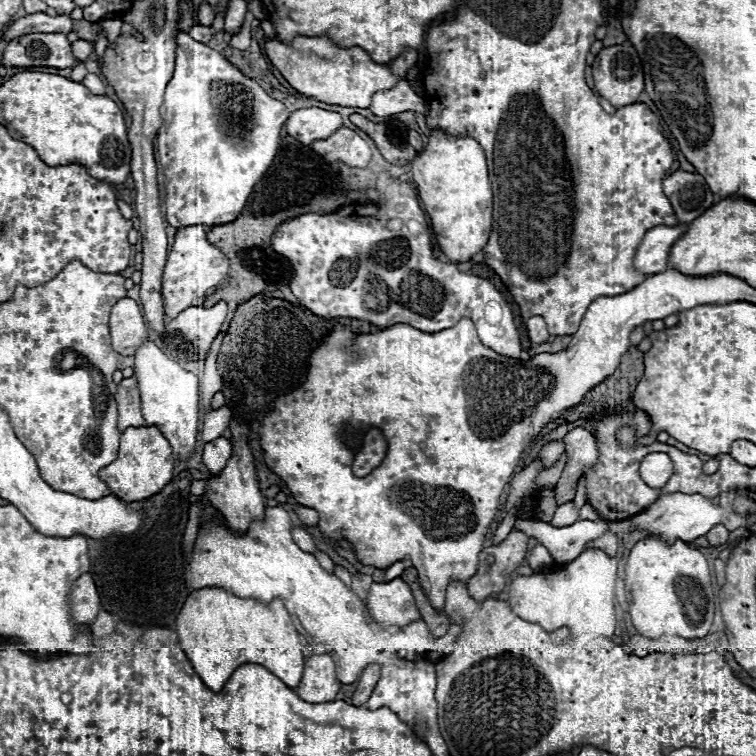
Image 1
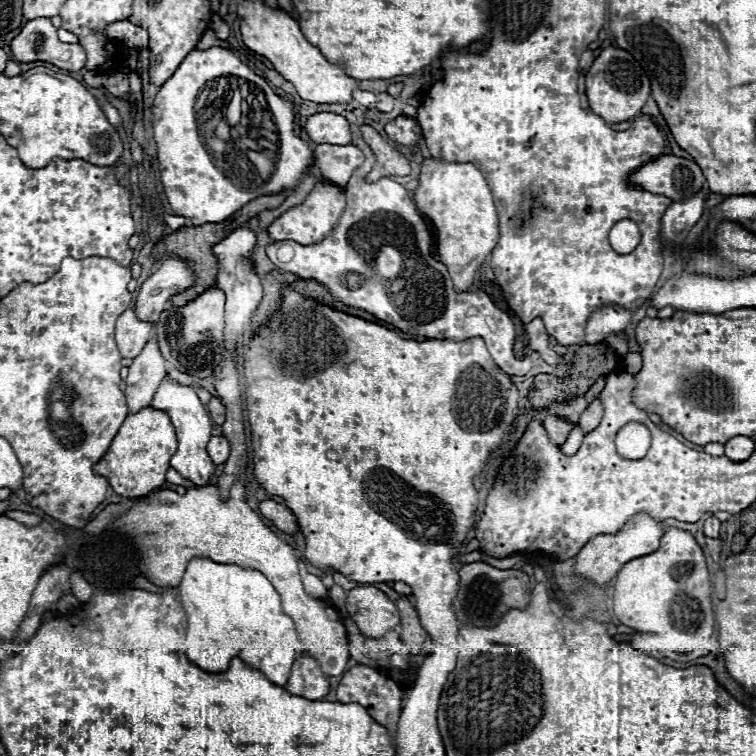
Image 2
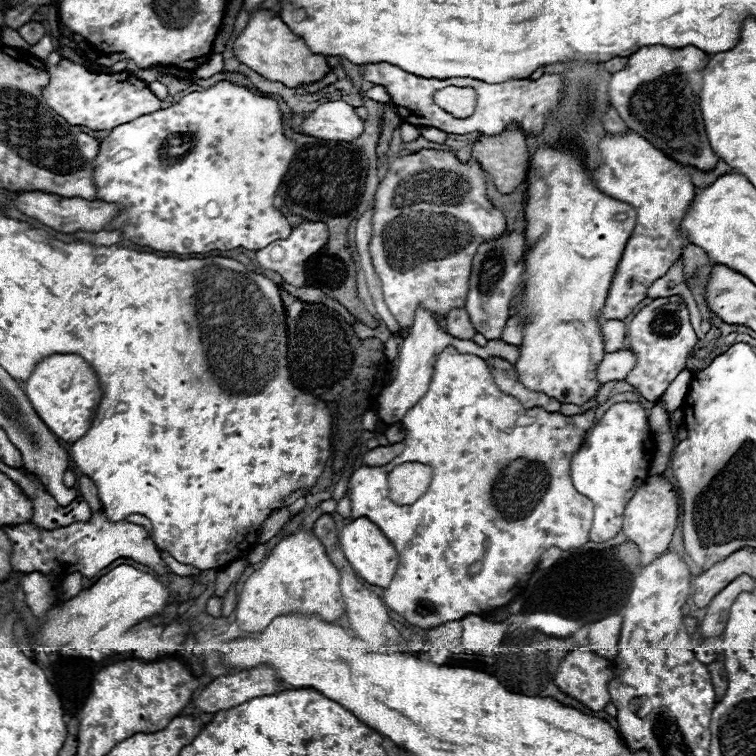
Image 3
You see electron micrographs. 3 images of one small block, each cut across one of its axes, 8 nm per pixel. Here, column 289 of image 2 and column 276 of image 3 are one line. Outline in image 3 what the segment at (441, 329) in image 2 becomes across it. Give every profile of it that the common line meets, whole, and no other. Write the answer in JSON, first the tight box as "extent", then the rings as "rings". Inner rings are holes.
{"extent":[258,222,328,284],"rings":[[[302,222],[286,240],[278,240],[258,250],[260,268],[278,272],[288,284],[306,284],[304,264],[328,242],[328,228],[324,222]]]}

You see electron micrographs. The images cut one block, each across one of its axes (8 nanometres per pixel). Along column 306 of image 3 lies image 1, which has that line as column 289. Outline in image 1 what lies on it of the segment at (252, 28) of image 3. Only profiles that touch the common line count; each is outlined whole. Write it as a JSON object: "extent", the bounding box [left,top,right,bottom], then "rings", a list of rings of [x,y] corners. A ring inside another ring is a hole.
{"extent":[266,36,402,108],"rings":[[[298,36],[290,46],[278,38],[266,42],[266,54],[280,74],[290,82],[294,90],[308,98],[316,98],[324,104],[338,104],[346,108],[370,108],[372,96],[380,90],[392,90],[402,78],[394,76],[388,64],[378,64],[370,54],[358,46],[338,48],[330,38],[304,38]]]}

